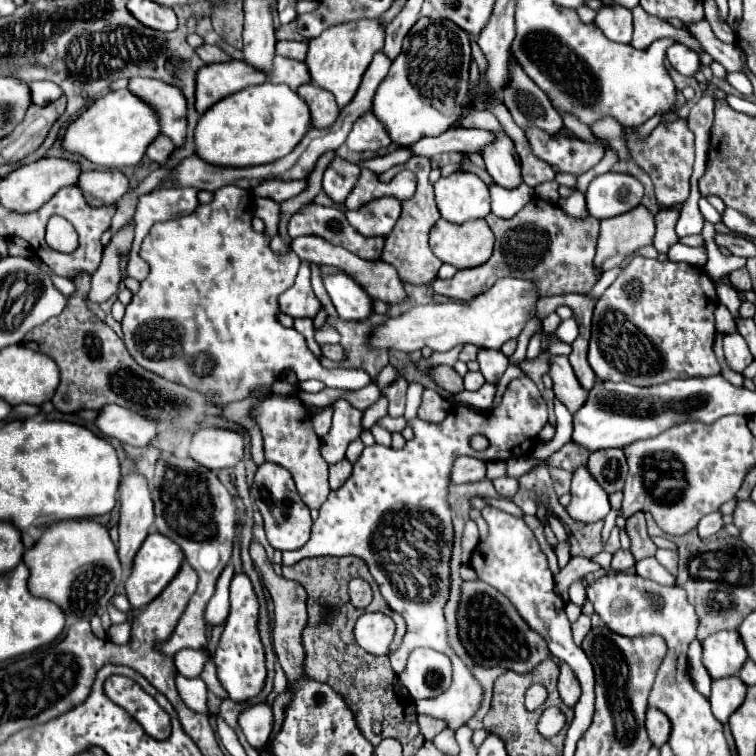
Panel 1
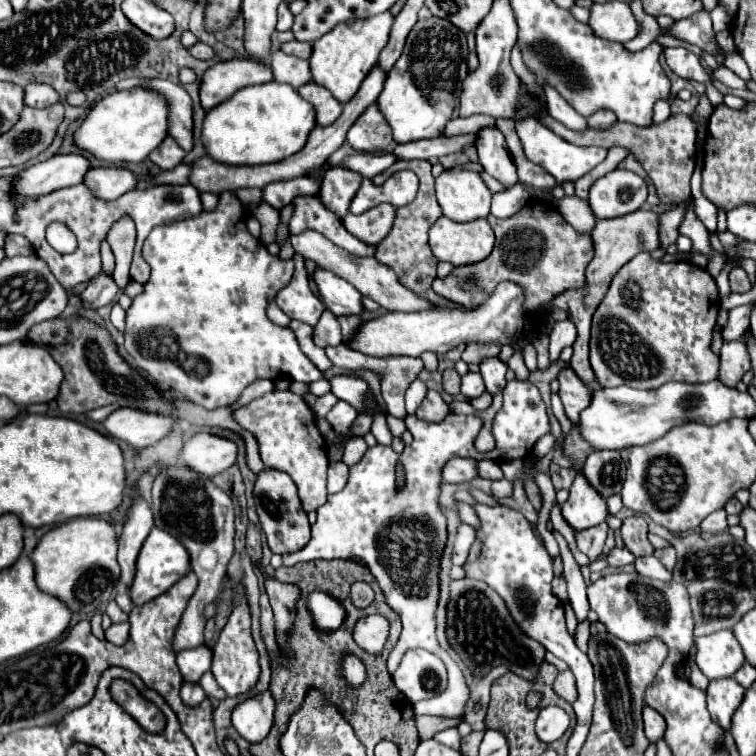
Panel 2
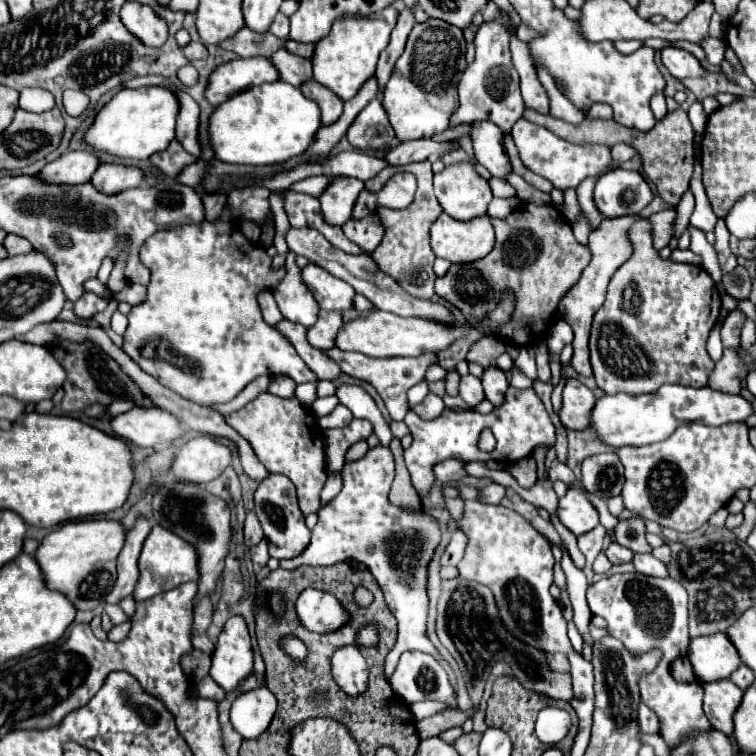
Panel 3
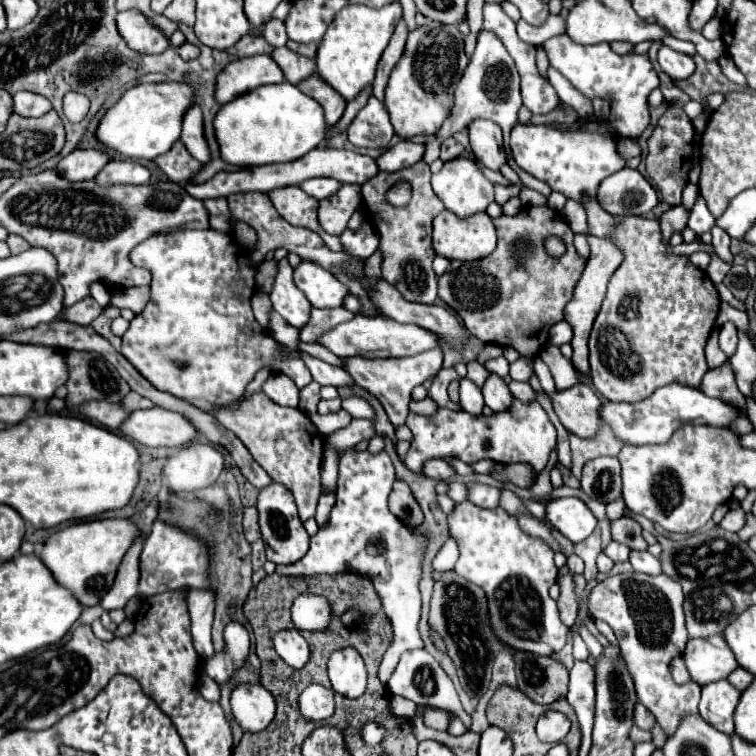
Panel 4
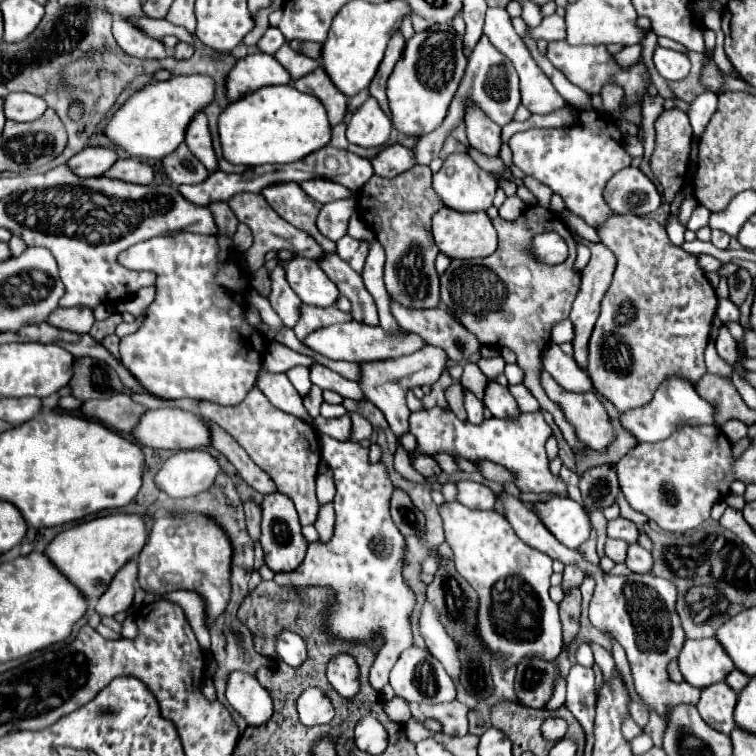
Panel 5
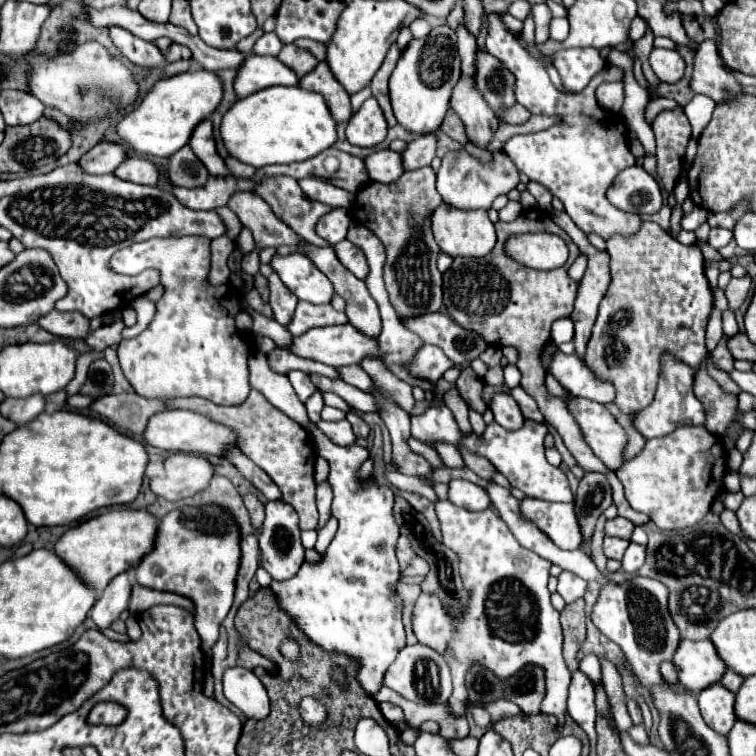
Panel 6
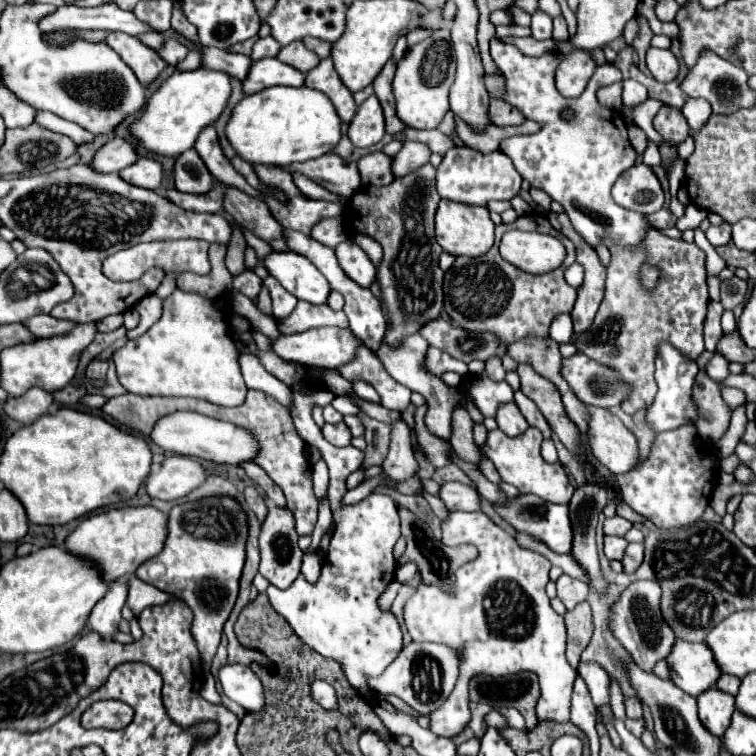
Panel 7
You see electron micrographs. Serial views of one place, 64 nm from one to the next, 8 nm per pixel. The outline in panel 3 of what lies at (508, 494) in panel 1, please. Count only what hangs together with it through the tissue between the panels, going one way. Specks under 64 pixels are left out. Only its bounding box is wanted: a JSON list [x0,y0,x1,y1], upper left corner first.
[480,482,506,504]

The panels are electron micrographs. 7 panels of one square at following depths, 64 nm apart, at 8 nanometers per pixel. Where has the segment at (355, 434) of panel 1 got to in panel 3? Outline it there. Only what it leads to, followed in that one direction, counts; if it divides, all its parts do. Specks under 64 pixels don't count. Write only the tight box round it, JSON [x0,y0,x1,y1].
[318,404,354,430]

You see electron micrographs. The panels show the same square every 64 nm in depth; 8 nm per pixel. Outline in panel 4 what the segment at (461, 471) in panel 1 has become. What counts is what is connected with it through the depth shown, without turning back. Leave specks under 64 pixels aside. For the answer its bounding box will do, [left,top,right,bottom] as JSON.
[424,460,456,482]

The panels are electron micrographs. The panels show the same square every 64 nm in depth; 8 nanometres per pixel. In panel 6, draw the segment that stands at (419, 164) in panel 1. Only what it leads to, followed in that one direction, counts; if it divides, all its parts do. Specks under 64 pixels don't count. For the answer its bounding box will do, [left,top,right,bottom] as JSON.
[350,166,442,316]

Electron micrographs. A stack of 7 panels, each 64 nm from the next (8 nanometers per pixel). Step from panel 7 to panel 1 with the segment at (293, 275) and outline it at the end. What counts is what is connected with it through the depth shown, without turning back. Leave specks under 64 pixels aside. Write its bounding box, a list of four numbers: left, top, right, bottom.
[326,276,374,320]

